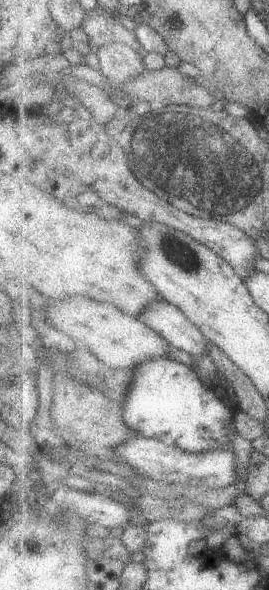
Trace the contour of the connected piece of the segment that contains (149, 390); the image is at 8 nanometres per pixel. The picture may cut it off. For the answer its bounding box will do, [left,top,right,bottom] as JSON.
[127,356,241,454]

